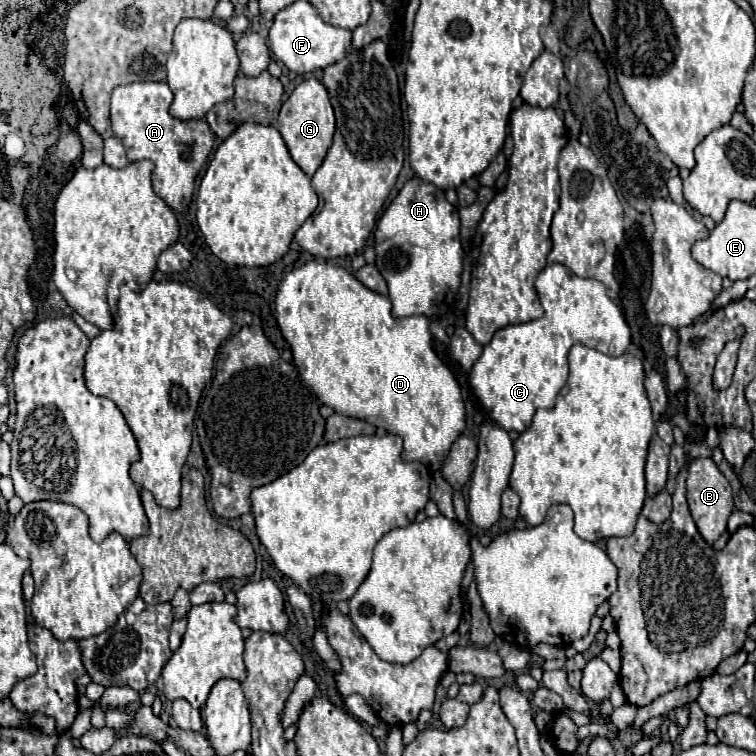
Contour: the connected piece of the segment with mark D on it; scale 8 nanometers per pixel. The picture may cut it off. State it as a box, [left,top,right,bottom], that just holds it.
[275,260,465,470]

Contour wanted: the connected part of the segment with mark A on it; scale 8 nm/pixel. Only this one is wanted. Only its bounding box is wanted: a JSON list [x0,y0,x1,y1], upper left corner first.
[111,82,213,210]

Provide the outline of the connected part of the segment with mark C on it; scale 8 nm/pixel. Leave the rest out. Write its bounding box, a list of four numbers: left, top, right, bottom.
[469,264,631,434]

